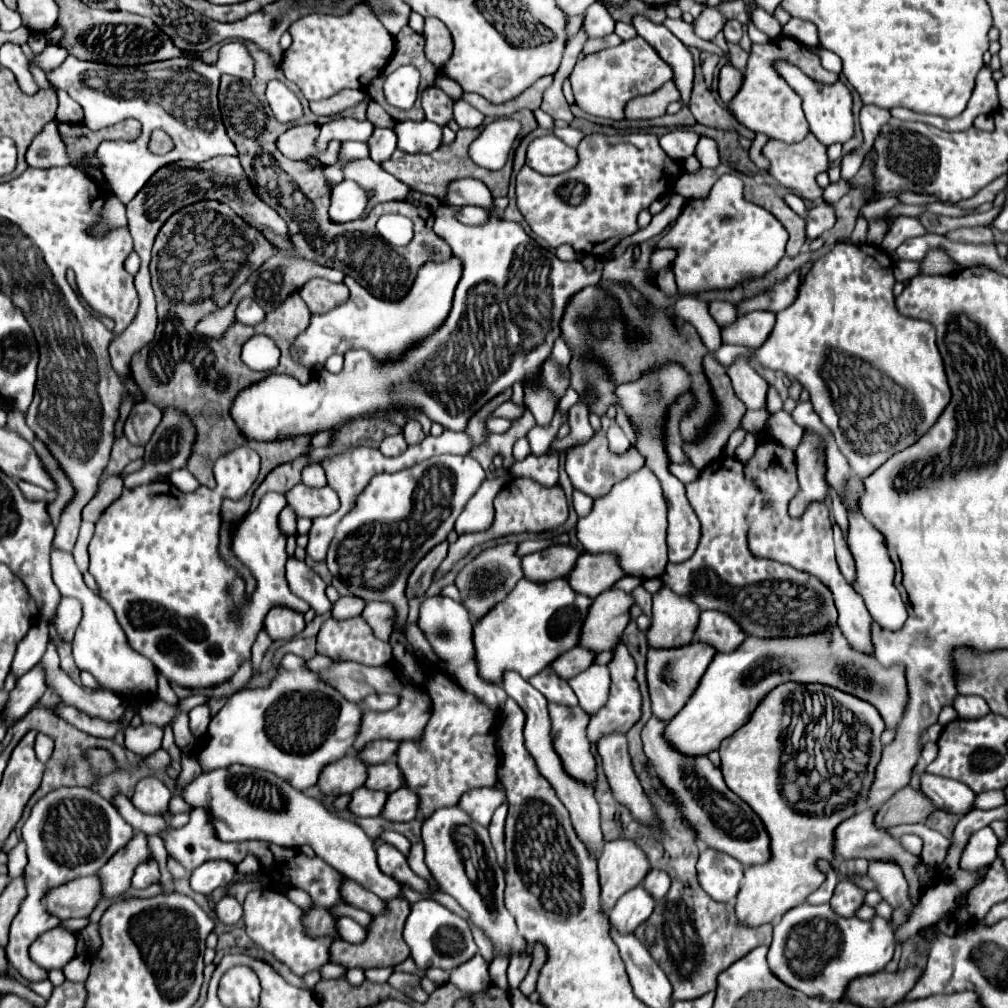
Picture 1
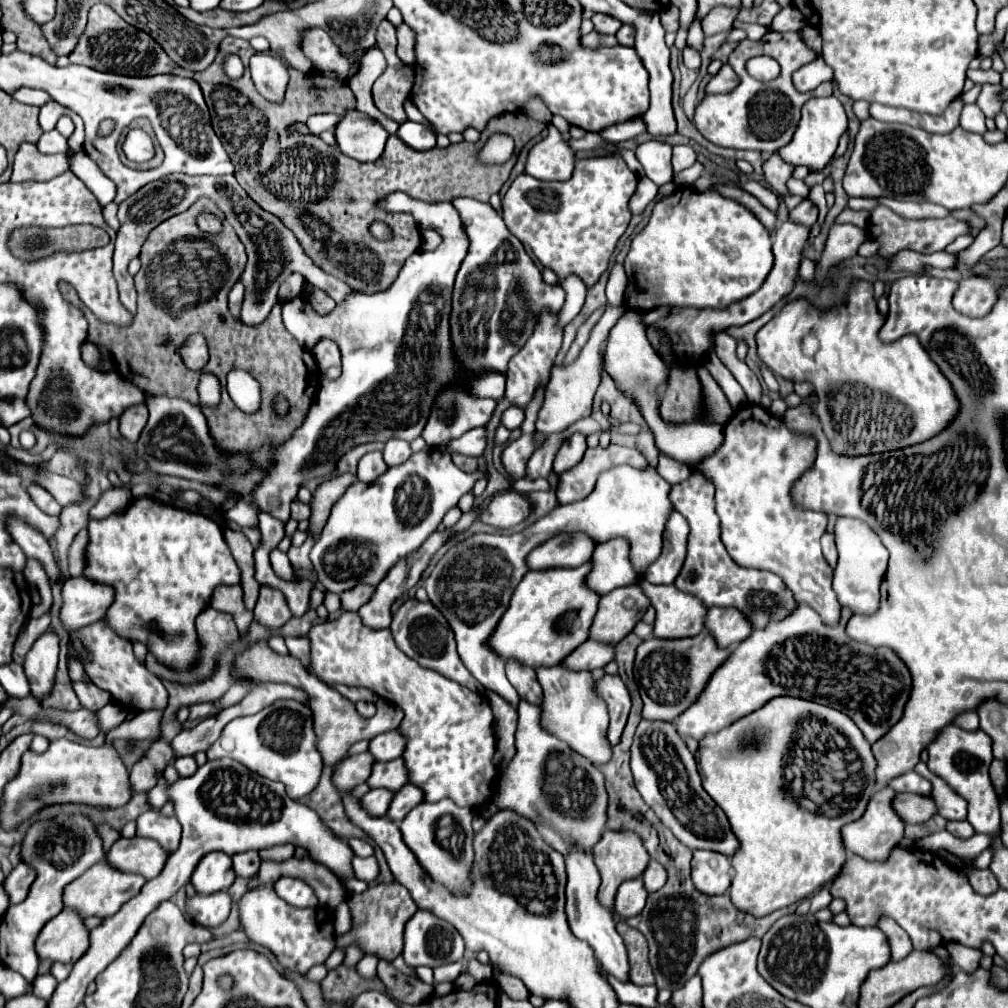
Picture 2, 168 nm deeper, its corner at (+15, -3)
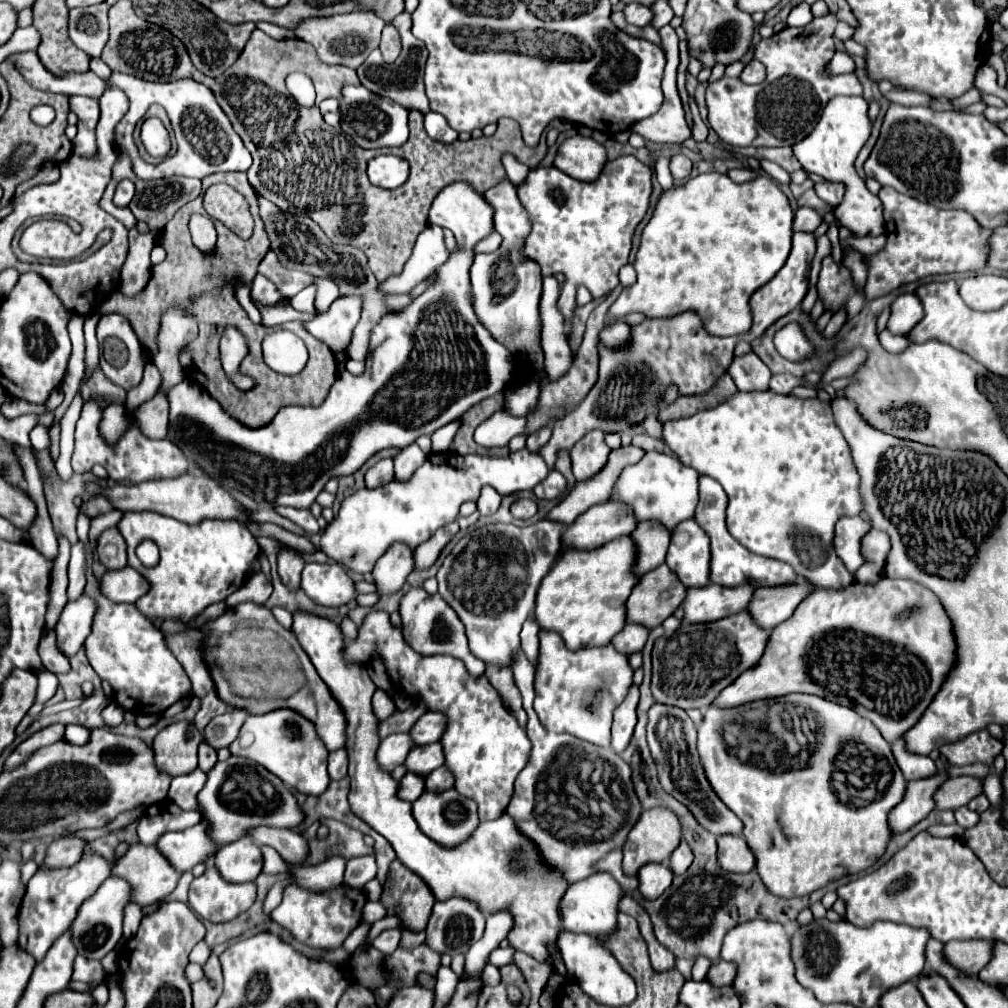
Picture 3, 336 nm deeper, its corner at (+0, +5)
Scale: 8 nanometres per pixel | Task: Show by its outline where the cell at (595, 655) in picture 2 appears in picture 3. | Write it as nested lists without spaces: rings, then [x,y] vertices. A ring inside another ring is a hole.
[[[625,625],[625,629],[613,637],[613,647],[623,651],[625,655],[631,655],[635,651],[641,651],[647,643],[647,637],[649,637],[649,629],[643,627],[643,625]]]

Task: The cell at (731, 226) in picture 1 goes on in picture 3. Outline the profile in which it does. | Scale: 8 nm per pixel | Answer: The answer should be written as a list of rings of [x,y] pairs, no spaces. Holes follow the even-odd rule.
[[[711,171],[697,175],[675,189],[663,191],[657,199],[655,213],[641,235],[641,245],[633,263],[637,281],[621,291],[619,299],[609,309],[607,319],[615,321],[631,311],[643,313],[647,319],[669,319],[683,311],[695,311],[709,335],[731,337],[747,333],[751,329],[749,297],[771,281],[785,265],[791,253],[791,225],[793,211],[789,199],[773,179],[761,173],[757,173],[753,181],[733,183],[727,175]]]

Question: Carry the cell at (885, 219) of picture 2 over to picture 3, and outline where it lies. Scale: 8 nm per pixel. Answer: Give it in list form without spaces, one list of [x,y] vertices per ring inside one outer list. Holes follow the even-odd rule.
[[[881,187],[879,197],[885,207],[887,245],[879,253],[863,257],[869,273],[865,285],[865,295],[869,301],[929,275],[985,269],[989,257],[989,237],[993,231],[981,227],[973,215],[967,215],[967,211],[937,209],[929,203],[907,197],[893,187]]]

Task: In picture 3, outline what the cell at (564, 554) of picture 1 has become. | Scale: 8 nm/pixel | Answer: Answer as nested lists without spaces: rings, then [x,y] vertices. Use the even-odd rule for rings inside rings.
[[[607,501],[589,507],[567,531],[563,543],[571,549],[595,549],[621,535],[631,535],[637,527],[637,517],[623,501]]]

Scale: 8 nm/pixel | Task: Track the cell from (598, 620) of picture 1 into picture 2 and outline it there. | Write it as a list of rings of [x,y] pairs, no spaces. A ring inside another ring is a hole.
[[[626,585],[600,597],[596,617],[590,627],[590,639],[616,645],[642,619],[650,601],[638,585]],[[632,601],[632,605],[630,605]]]

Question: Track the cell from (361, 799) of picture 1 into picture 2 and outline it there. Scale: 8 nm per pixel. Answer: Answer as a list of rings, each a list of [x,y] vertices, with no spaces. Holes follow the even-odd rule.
[[[370,789],[364,797],[360,797],[360,805],[372,817],[384,817],[388,811],[388,805],[392,801],[392,795],[394,793],[388,789]]]

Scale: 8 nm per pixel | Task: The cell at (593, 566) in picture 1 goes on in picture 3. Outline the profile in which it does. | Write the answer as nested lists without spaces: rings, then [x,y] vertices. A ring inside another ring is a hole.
[[[653,519],[639,521],[637,529],[631,533],[631,539],[637,545],[635,571],[639,575],[645,575],[647,571],[665,563],[667,547],[671,541],[671,531],[667,531],[663,523],[657,523]]]

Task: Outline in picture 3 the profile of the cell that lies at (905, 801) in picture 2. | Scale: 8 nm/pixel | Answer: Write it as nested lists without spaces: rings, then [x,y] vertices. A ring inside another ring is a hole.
[[[953,777],[935,793],[937,809],[957,809],[983,793],[983,779],[977,777]]]

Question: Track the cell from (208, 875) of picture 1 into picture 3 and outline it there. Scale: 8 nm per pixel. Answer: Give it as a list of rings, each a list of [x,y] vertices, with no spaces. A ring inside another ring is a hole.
[[[237,839],[223,845],[215,855],[215,867],[221,871],[225,881],[247,883],[255,881],[263,869],[261,849],[249,839]]]

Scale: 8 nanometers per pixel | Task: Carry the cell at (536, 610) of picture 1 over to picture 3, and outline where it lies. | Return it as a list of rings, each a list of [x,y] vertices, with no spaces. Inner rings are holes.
[[[629,535],[591,551],[569,549],[561,553],[537,591],[535,617],[539,627],[557,631],[571,651],[609,645],[627,623],[625,603],[635,583],[639,583],[633,567],[635,543]]]

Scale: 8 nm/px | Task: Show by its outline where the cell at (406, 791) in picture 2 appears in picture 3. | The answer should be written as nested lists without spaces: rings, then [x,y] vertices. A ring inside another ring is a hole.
[[[439,767],[427,775],[425,787],[429,791],[445,791],[445,789],[453,787],[453,781],[455,781],[455,777],[451,777],[451,771],[447,771],[447,767]]]

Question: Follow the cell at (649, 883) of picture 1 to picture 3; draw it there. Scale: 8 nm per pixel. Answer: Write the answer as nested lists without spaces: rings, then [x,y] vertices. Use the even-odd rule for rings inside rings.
[[[681,841],[681,845],[671,853],[669,861],[671,861],[671,869],[673,869],[675,875],[685,873],[689,869],[689,865],[693,863],[693,851],[691,851],[691,847],[685,841]]]

